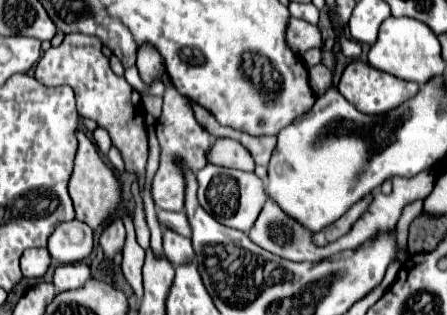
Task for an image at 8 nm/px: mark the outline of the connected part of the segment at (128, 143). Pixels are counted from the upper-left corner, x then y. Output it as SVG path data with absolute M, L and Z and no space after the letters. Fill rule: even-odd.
M72 33L66 35L58 47L50 47L36 65L34 77L42 85L70 85L76 95L76 107L80 117L88 117L98 123L98 127L106 129L112 145L120 151L126 171L134 175L146 173L146 159L148 159L148 135L144 117L144 107L140 109L140 95L134 91L124 77L114 75L110 69L108 57L102 53L102 45L98 37Z

